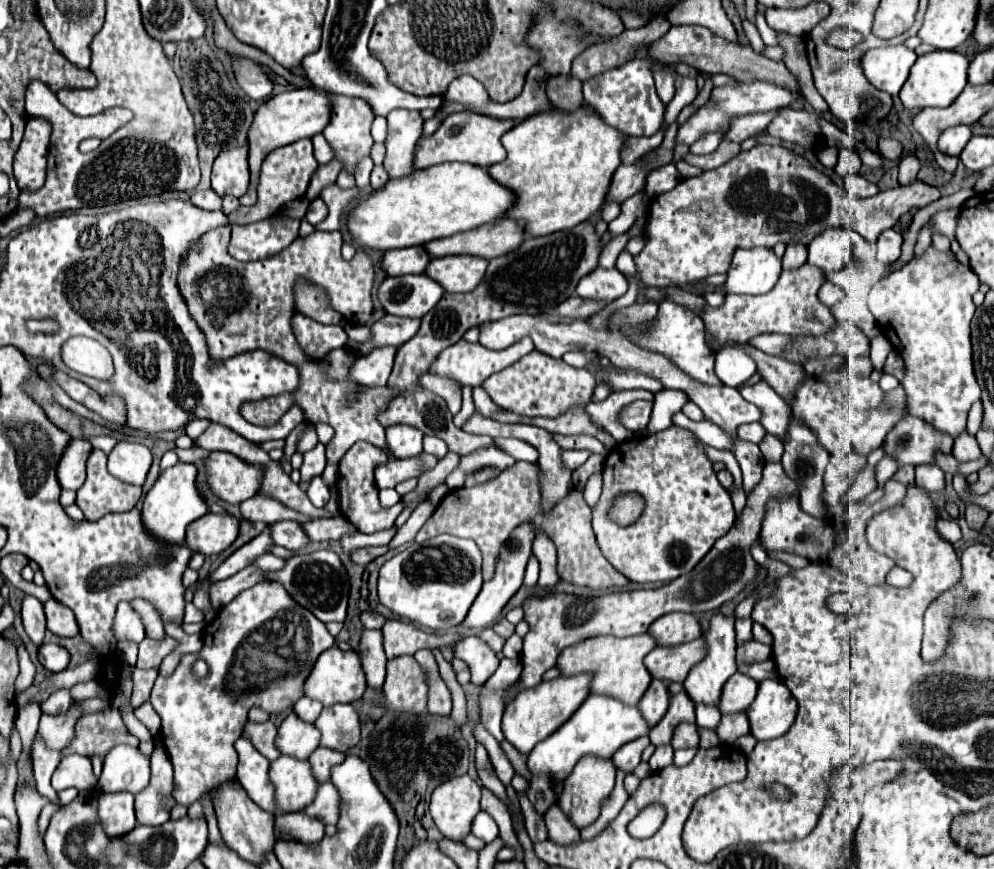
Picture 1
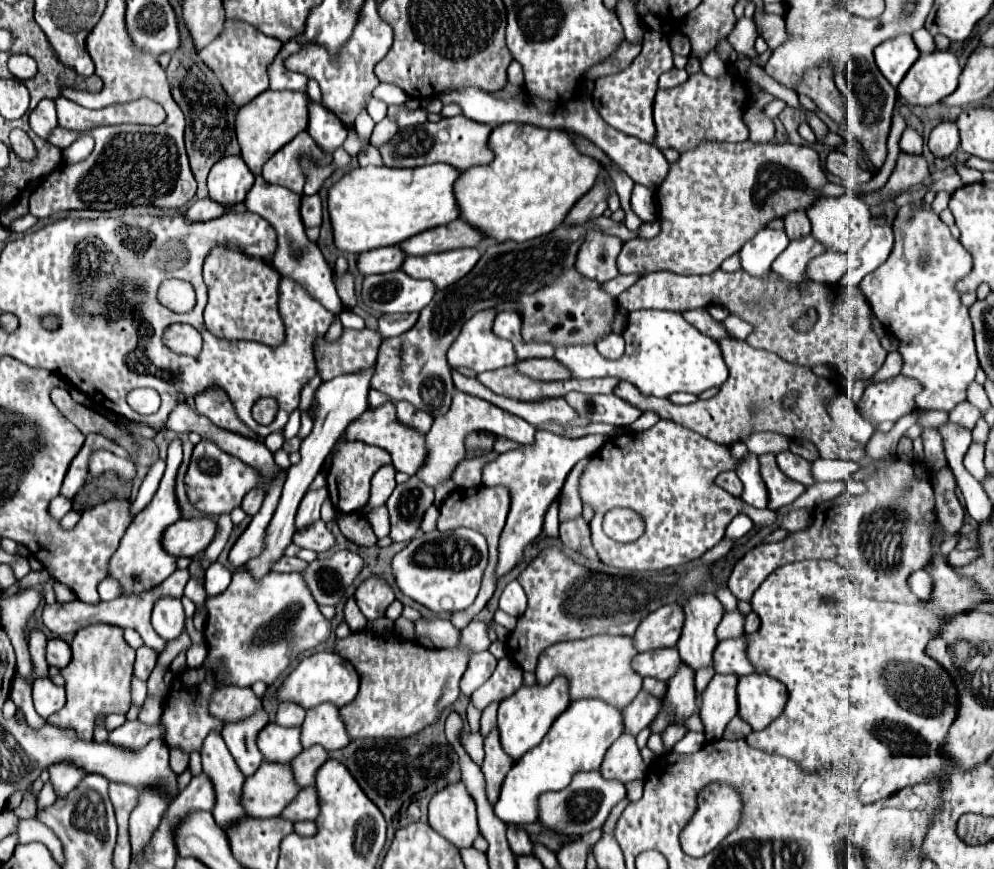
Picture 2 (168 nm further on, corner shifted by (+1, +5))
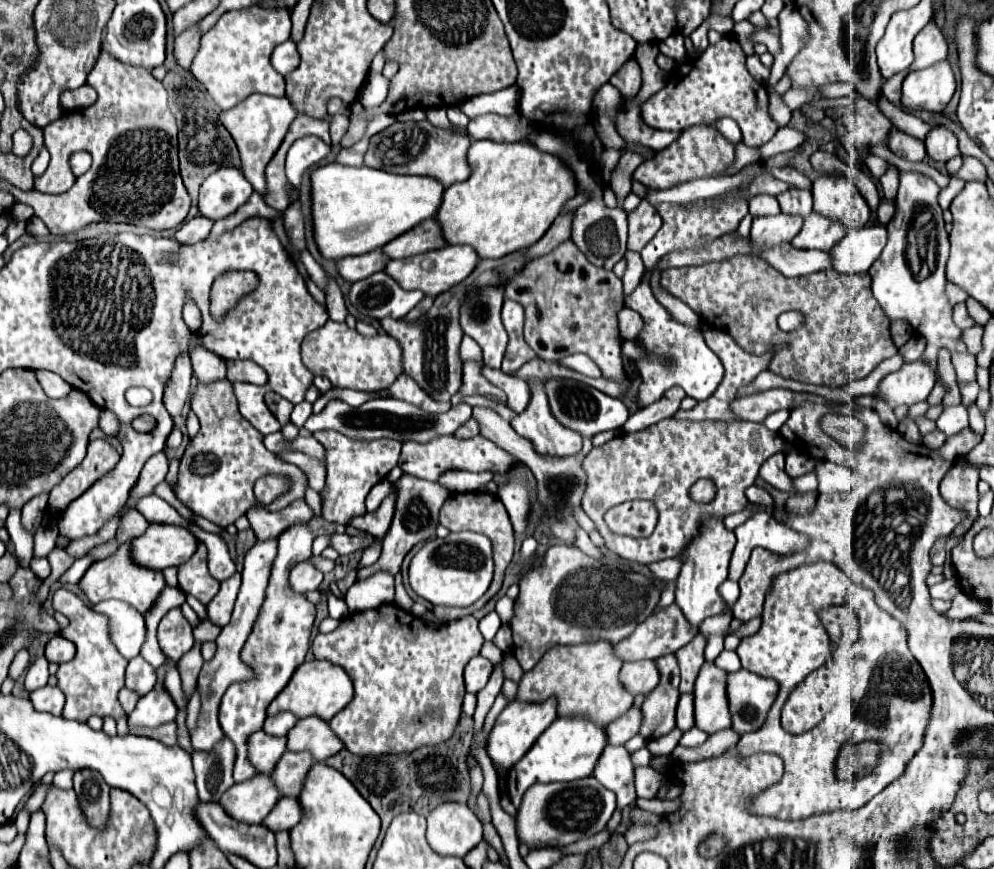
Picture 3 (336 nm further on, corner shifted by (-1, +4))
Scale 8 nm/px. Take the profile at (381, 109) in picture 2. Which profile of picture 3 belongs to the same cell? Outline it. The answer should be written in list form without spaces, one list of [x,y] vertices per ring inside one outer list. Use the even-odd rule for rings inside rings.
[[[369,72],[369,78],[365,80],[365,86],[361,86],[359,102],[367,108],[379,106],[387,98],[387,88],[389,88],[389,80],[383,74]]]

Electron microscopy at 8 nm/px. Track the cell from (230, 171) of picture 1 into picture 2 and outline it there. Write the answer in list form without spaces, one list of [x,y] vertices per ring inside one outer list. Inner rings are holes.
[[[239,155],[223,157],[223,161],[217,161],[211,167],[207,185],[209,197],[215,199],[217,203],[221,205],[241,203],[253,185],[253,173],[245,165],[243,157]]]

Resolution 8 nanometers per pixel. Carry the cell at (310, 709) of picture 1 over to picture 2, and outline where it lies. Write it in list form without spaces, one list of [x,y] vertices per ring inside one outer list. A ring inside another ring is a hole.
[[[285,701],[279,705],[279,711],[277,711],[277,723],[283,725],[283,727],[299,727],[303,723],[303,717],[305,717],[305,709],[301,705],[295,705],[291,701]]]

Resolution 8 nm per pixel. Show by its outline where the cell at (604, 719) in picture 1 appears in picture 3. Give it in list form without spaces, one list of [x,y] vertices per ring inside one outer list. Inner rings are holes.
[[[557,718],[535,742],[535,746],[507,772],[507,794],[515,806],[521,804],[525,790],[537,782],[569,782],[591,776],[603,748],[607,746],[605,728],[587,718]]]

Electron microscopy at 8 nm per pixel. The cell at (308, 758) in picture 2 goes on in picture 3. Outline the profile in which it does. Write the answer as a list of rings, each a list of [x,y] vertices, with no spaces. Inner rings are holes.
[[[285,752],[279,758],[279,762],[275,764],[273,772],[271,772],[273,784],[277,786],[277,790],[283,796],[299,794],[311,764],[313,764],[311,754],[305,754],[305,752],[297,752],[297,754],[295,752]]]

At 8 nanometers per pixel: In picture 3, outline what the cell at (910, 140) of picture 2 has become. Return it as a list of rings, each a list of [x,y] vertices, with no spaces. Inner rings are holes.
[[[881,94],[881,98],[877,98],[877,106],[881,108],[883,114],[887,114],[891,118],[895,128],[899,128],[899,130],[903,130],[903,132],[907,132],[919,140],[923,140],[927,136],[927,132],[933,128],[931,124],[923,122],[921,118],[917,118],[913,114],[907,114],[901,108],[891,108],[891,102],[883,94]]]

